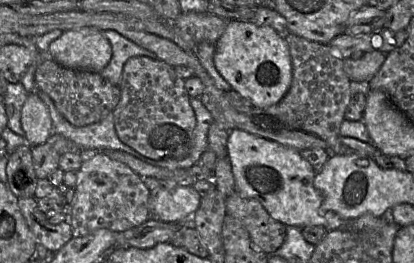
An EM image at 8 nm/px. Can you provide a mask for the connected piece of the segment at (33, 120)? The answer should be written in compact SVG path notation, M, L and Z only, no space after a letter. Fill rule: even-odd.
M29 94L21 110L21 125L25 138L32 145L40 145L51 137L52 120L49 109L38 94Z

